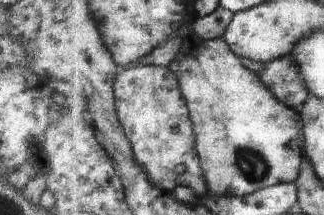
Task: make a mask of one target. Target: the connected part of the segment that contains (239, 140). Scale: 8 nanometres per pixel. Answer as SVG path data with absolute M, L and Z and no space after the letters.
M186 23L181 31L177 32L177 35L182 37L182 43L186 40L191 43L183 47L183 51L177 57L179 61L173 61L171 69L181 79L183 95L189 103L189 109L193 109L193 121L197 125L197 139L201 145L200 156L209 191L222 196L251 196L252 193L276 186L277 183L297 183L305 156L305 147L301 147L304 129L302 115L299 115L301 110L289 109L257 72L245 67L245 63L224 37L202 38L193 29L192 23Z

